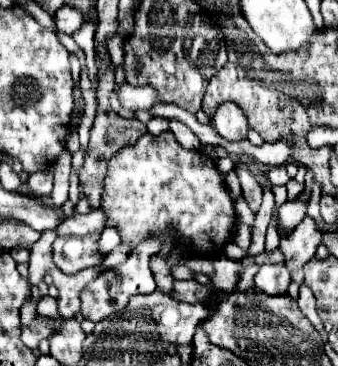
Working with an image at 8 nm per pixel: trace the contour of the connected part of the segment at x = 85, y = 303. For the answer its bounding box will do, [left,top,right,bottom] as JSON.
[81,236,163,322]

